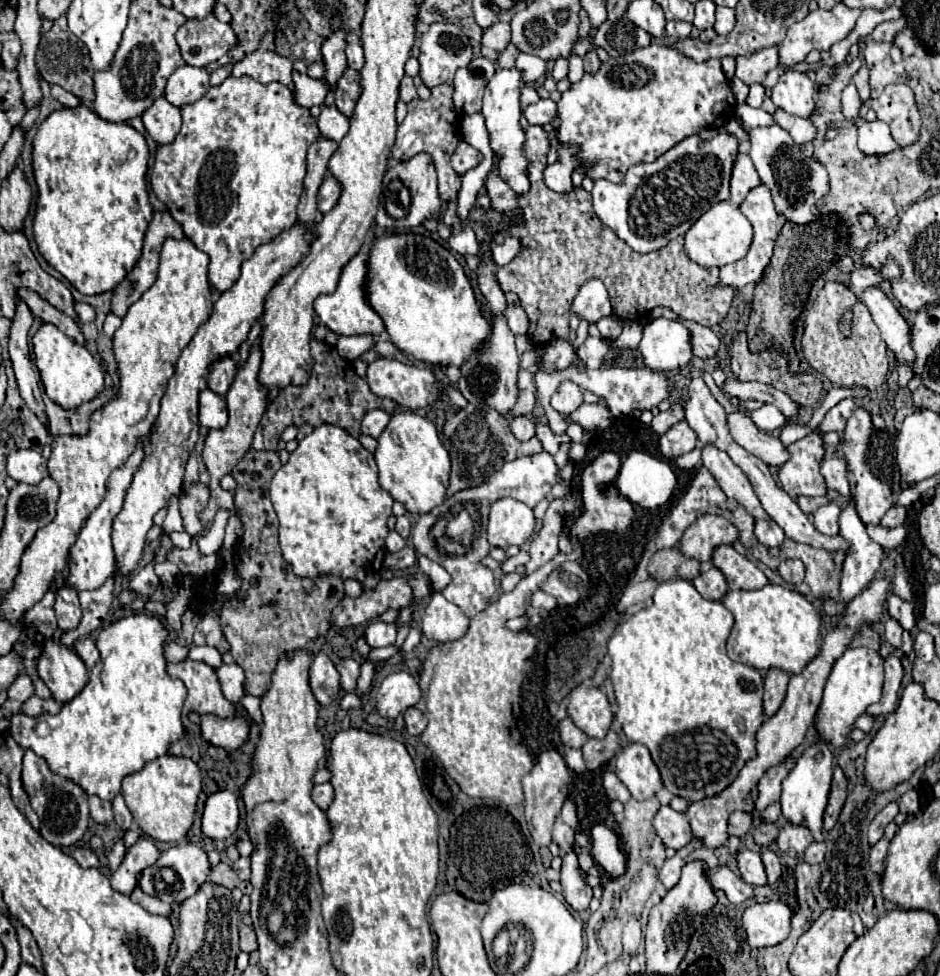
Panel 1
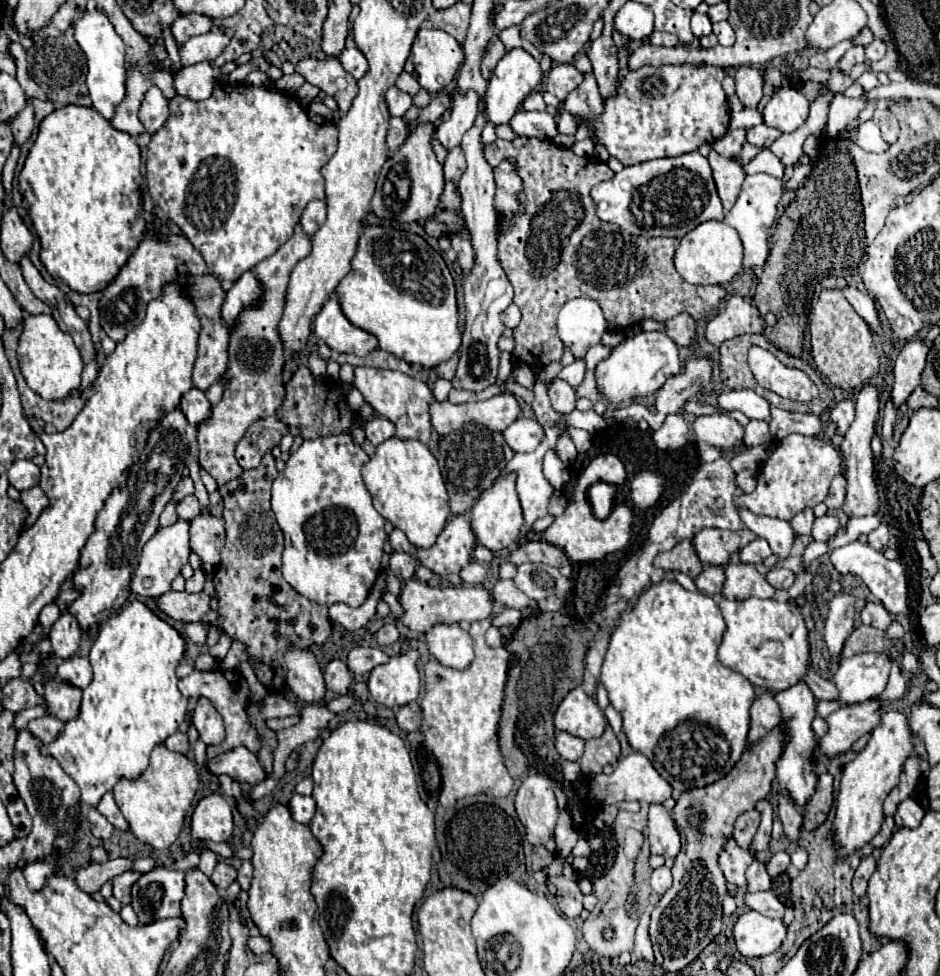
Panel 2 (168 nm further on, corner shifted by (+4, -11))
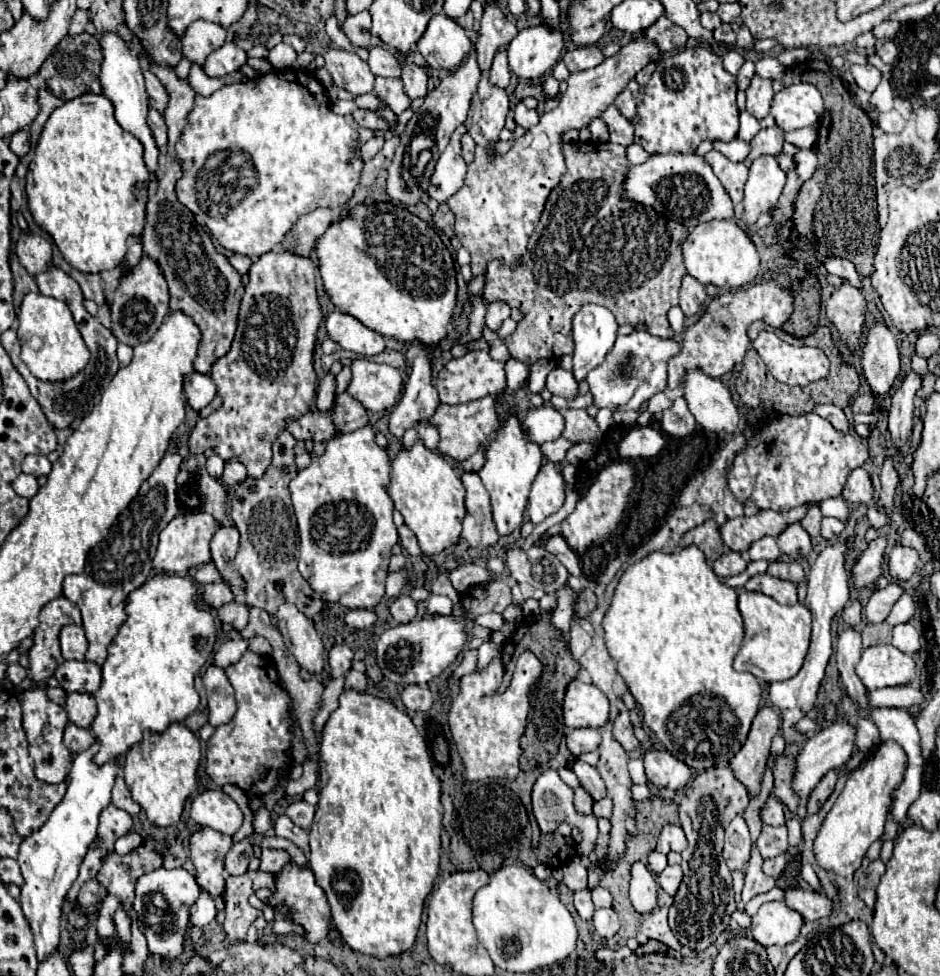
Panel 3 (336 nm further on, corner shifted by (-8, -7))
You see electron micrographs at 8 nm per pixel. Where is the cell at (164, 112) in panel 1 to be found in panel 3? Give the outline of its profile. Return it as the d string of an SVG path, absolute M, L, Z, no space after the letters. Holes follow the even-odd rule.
M143 69L143 77L145 77L145 85L147 85L149 105L155 107L159 113L163 113L165 107L167 107L167 91L165 91L165 87L161 85L161 81L149 69Z

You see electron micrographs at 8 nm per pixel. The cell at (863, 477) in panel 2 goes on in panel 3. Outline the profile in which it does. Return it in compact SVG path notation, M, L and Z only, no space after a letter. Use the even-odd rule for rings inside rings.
M883 321L867 323L861 363L863 375L877 395L877 403L881 407L881 399L889 393L899 373L899 351L895 337Z

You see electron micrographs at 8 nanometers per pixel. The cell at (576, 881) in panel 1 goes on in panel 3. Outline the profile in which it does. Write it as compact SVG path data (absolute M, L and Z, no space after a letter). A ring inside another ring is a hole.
M587 889L575 893L575 909L577 909L579 917L585 919L585 921L589 921L593 917L595 907L593 907L593 901L591 901L591 893Z

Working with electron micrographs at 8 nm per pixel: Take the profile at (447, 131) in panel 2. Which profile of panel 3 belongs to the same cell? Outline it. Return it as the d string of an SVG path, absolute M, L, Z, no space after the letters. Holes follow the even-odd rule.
M463 125L457 127L457 131L453 133L447 149L441 153L441 157L435 165L435 173L431 175L427 193L429 193L431 199L435 199L439 203L445 203L447 197L457 193L463 185L463 179L465 179L465 173L467 173L467 163L461 157L459 139L465 131L467 129Z

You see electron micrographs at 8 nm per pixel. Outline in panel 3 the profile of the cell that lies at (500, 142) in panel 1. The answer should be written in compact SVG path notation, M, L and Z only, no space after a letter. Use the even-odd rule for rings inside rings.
M545 23L527 27L507 45L509 67L521 79L539 79L557 63L563 47L565 39L559 27Z

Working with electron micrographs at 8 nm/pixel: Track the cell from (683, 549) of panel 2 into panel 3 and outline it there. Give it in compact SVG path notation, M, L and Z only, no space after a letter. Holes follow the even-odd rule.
M709 519L701 523L699 527L687 531L681 539L681 547L687 547L687 545L699 545L705 551L709 561L715 561L725 551L725 545L719 533L719 525L715 519Z

